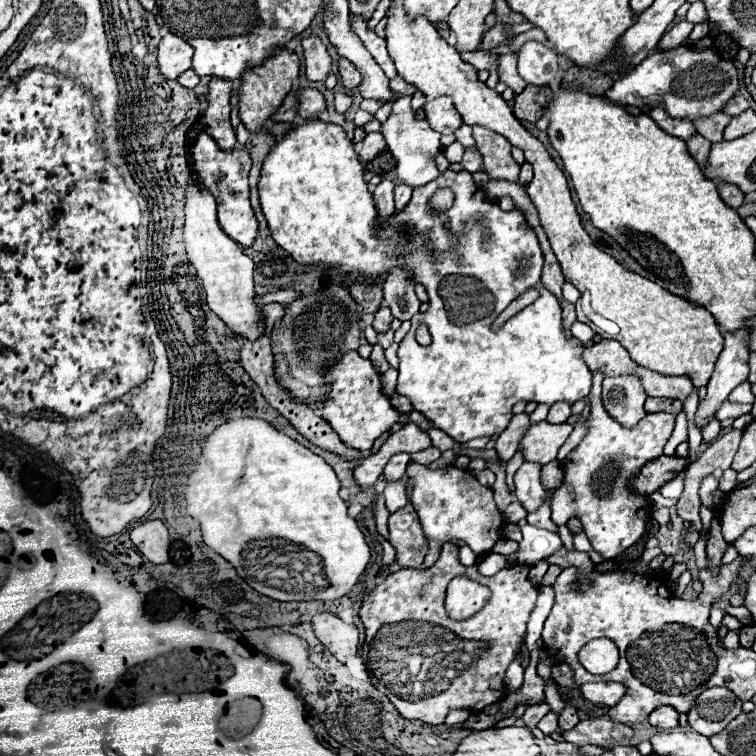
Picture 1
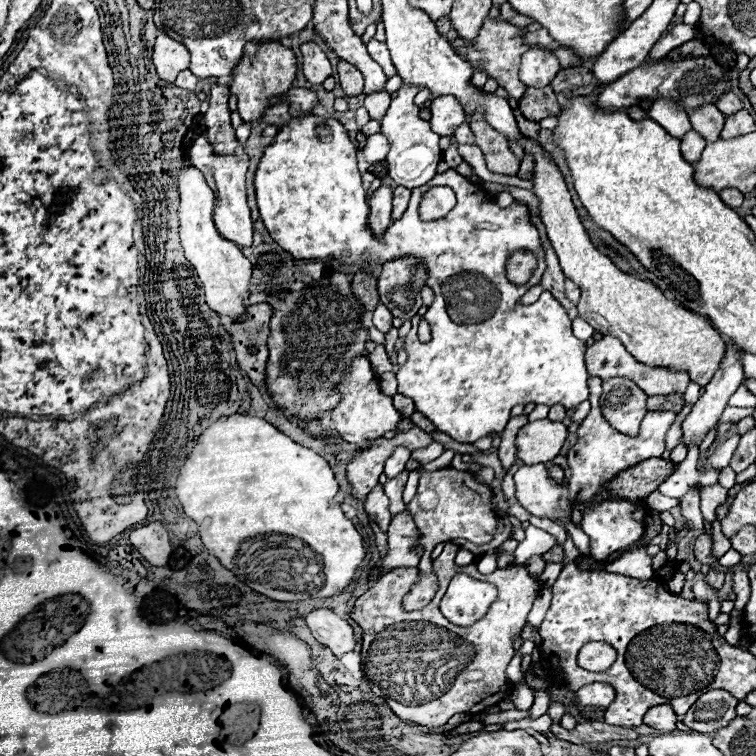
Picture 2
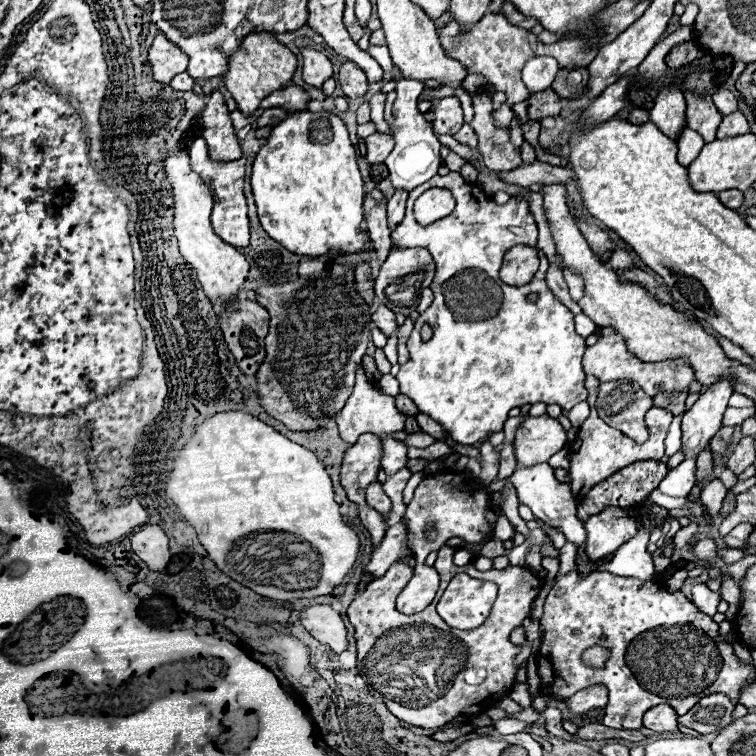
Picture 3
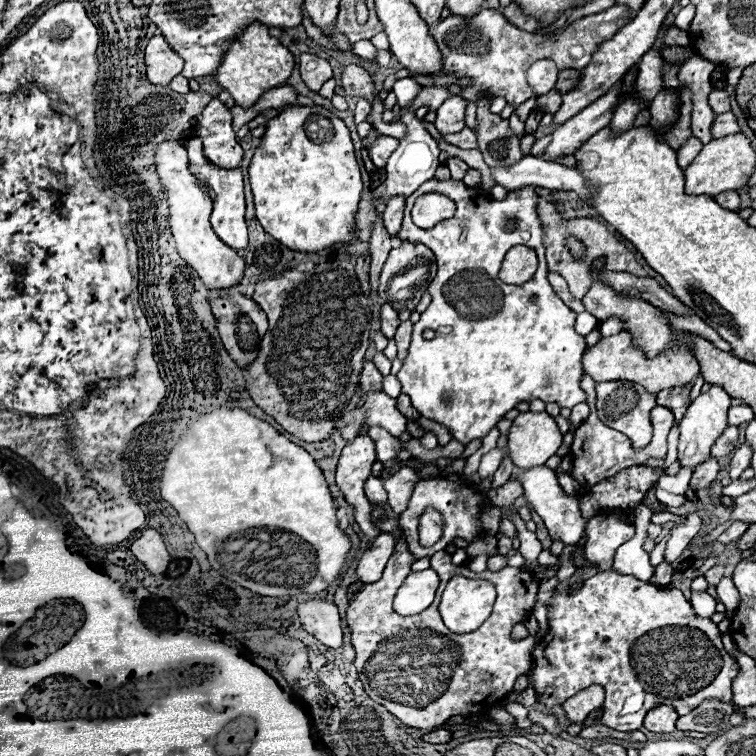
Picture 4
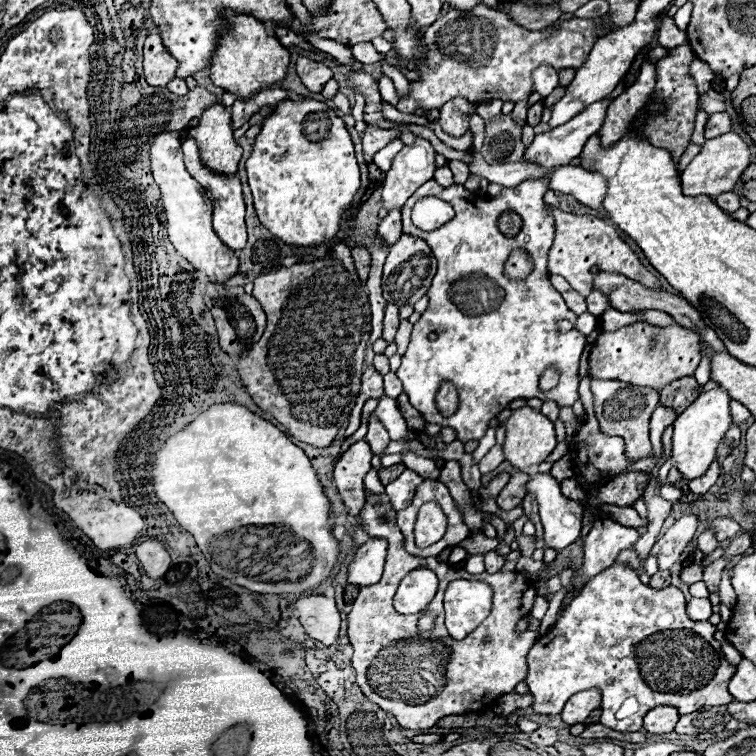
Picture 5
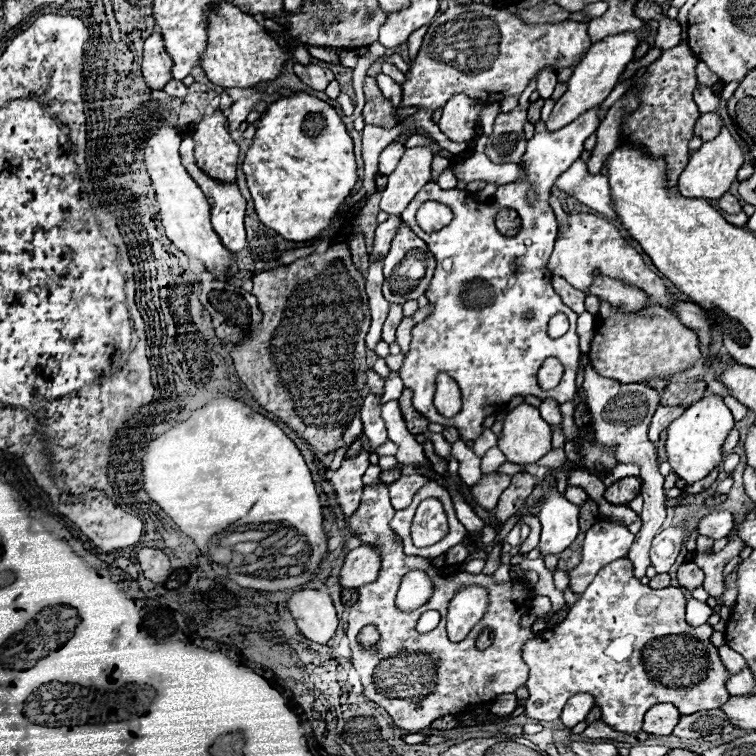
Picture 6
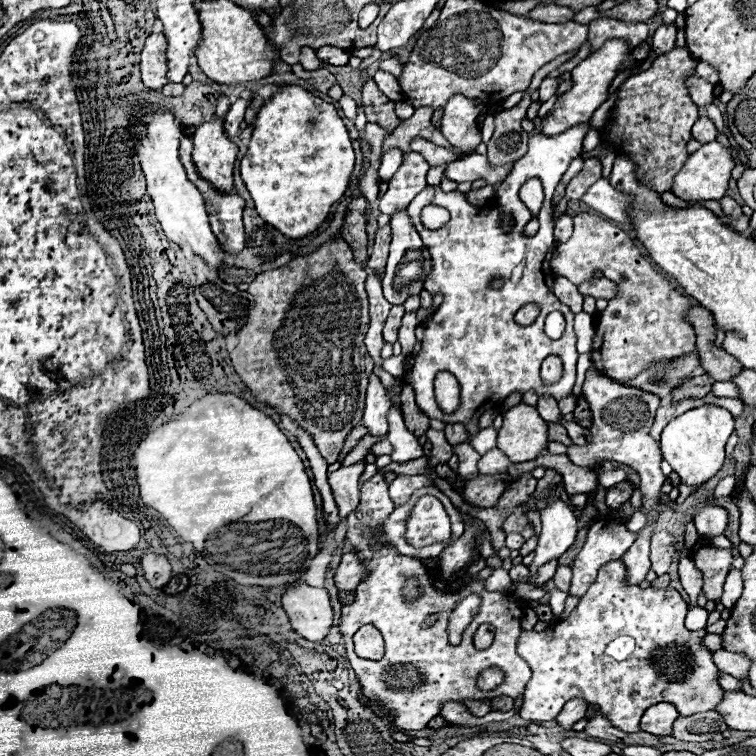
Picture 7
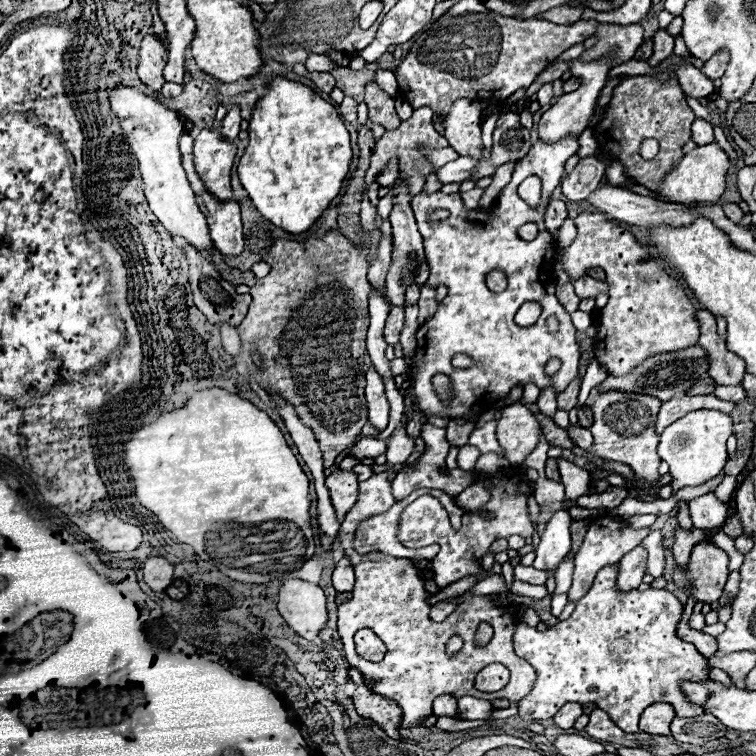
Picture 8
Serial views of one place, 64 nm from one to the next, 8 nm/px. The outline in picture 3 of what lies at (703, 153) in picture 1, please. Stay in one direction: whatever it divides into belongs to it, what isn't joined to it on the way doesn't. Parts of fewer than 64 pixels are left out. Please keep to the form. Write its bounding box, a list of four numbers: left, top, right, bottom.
[678,128,704,166]

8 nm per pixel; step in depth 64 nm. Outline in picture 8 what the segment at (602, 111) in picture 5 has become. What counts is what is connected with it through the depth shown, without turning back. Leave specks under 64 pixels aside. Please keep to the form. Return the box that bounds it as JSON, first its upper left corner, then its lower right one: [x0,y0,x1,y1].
[412,138,580,418]

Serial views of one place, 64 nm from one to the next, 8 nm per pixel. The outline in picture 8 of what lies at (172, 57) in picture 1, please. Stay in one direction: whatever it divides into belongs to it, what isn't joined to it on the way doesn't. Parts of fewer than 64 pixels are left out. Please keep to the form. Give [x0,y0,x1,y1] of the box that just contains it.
[138,36,168,92]

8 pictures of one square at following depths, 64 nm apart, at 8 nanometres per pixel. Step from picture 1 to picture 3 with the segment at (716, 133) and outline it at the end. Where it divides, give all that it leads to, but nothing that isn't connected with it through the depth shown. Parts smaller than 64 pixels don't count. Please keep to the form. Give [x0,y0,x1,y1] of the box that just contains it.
[683,90,722,142]

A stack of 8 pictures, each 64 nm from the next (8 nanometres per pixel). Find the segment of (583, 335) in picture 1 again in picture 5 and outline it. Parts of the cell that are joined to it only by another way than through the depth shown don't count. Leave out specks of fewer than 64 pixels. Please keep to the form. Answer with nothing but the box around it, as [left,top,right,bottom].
[576,312,598,336]

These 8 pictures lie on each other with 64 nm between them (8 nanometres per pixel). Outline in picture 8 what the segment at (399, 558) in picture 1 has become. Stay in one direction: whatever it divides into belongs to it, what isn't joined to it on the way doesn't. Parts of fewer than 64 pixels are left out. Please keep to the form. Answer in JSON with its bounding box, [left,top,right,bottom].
[332,558,354,592]

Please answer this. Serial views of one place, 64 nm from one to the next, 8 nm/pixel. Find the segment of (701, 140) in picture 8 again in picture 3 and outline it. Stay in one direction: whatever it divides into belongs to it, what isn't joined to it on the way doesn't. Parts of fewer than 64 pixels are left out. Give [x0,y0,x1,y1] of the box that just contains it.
[716,112,750,138]

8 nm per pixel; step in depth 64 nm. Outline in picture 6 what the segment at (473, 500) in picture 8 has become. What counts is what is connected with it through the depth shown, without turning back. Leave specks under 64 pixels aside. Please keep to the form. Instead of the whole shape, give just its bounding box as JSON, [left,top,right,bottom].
[470,474,510,510]

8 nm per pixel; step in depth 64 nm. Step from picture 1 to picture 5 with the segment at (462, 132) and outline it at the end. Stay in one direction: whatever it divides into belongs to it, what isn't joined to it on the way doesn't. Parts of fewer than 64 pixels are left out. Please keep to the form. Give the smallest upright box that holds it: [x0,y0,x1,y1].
[430,124,472,150]

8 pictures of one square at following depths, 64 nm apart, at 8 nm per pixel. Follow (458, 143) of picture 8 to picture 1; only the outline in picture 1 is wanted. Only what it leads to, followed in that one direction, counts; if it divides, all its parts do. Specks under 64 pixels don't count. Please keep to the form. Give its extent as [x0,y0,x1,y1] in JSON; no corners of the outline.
[424,96,462,134]

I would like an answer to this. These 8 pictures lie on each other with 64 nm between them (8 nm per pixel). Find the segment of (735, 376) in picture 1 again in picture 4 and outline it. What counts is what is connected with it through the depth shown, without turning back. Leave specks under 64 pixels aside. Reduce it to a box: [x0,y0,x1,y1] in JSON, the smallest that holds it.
[678,386,730,472]

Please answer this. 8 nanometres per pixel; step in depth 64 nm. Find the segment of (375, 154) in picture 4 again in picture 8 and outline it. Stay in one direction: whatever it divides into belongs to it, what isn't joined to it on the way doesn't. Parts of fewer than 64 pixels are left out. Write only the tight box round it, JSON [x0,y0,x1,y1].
[376,162,398,188]

